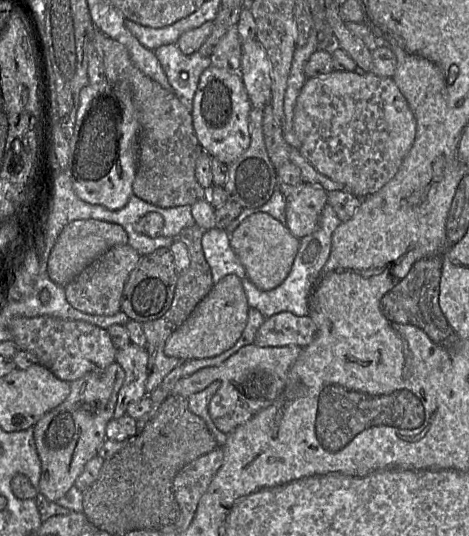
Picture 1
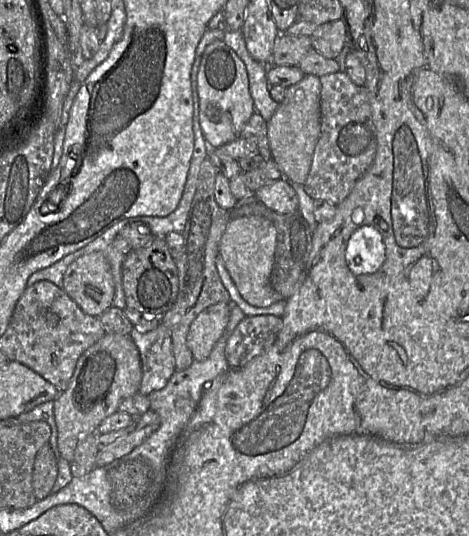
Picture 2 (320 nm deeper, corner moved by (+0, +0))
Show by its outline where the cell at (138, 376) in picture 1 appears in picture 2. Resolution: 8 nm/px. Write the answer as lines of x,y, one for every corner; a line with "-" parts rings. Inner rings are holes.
160,323
152,331
135,328
130,333
141,360
142,378
139,393
148,396
164,388
176,372
169,330

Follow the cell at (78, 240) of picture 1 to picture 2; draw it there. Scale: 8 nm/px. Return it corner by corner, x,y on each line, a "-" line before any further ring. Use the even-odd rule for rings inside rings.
101,252
83,255
73,261
64,273
64,291
93,317
100,317
113,306
115,283
111,266

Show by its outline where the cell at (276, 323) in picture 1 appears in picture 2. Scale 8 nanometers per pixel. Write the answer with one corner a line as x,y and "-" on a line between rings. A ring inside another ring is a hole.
274,315
246,316
229,336
225,357
231,369
238,369
268,351
275,342
283,319

